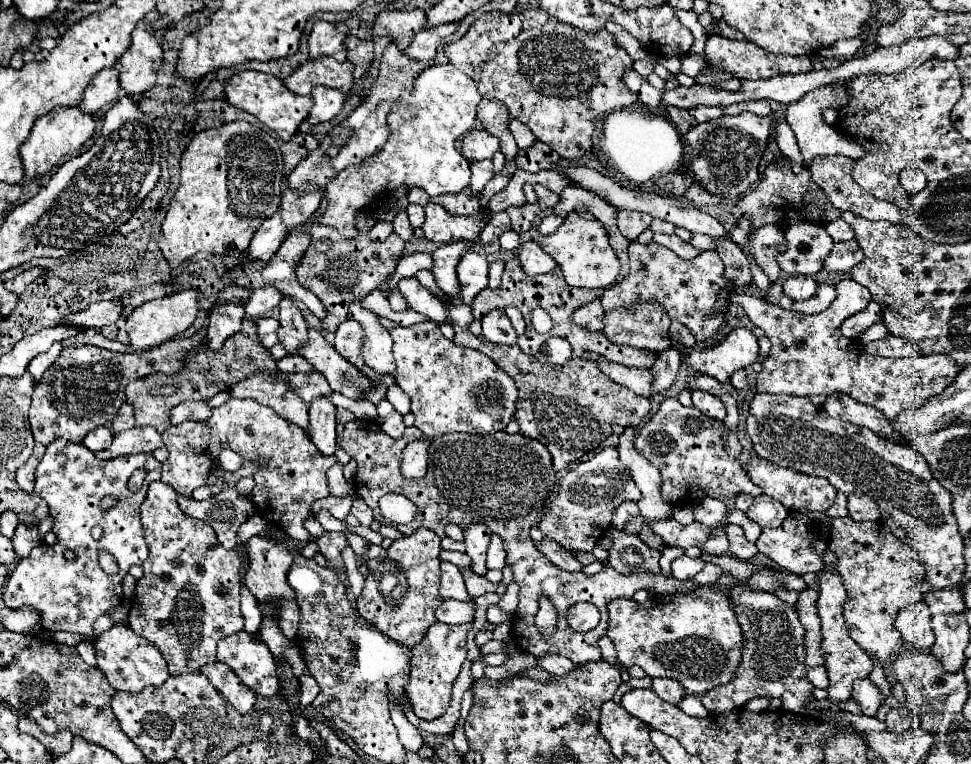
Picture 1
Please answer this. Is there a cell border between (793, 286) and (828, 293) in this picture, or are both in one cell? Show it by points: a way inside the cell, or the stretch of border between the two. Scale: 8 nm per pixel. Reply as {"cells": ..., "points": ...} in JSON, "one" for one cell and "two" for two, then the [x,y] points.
{"cells":"two","points":[[794,302],[798,300],[809,299],[809,297],[813,297],[813,295],[817,294],[820,285]]}

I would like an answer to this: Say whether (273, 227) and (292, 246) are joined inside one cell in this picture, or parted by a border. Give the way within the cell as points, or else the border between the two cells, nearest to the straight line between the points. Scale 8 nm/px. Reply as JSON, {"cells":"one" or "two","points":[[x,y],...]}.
{"cells":"two","points":[[248,260],[269,261],[281,246],[281,243],[286,239],[286,234]]}

